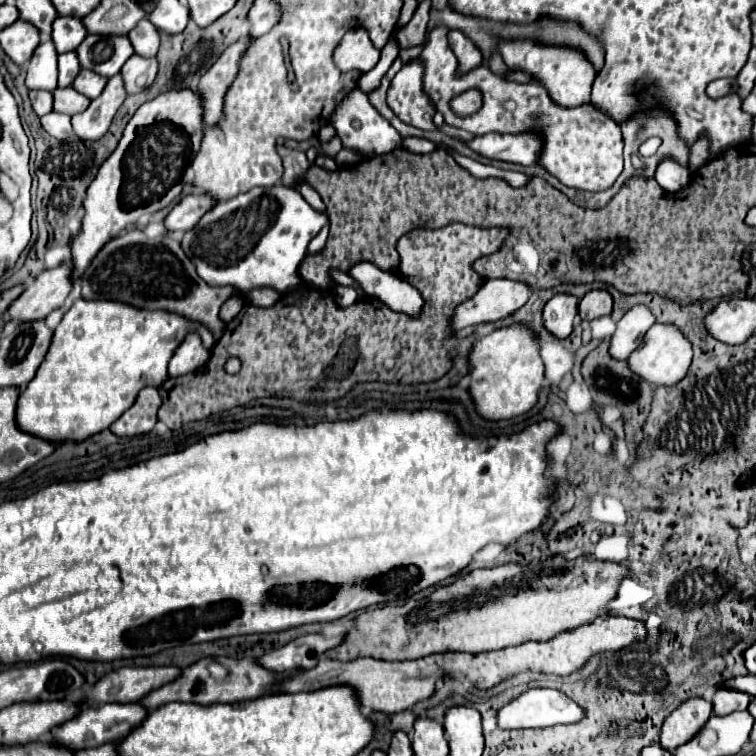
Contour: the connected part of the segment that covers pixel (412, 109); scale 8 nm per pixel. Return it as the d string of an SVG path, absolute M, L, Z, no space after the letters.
M421 58L403 64L389 86L389 108L407 124L437 130L431 120L435 106L423 90L423 72L425 64Z

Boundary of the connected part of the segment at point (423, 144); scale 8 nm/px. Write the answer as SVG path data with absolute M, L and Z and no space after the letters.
M413 136L405 138L403 146L409 148L411 152L431 152L431 150L435 150L431 140L427 140L427 138L413 138Z

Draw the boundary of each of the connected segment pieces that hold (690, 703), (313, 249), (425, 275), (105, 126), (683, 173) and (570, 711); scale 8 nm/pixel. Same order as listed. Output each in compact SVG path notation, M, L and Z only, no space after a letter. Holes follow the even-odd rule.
M703 698L687 700L677 706L663 722L661 728L661 746L665 750L675 750L681 744L687 744L711 718L711 702Z
M325 226L309 244L309 254L319 254L327 242L327 232L329 232L329 226Z
M451 222L435 230L415 228L407 232L403 238L399 238L397 242L397 252L401 258L399 262L405 264L405 266L401 264L403 280L411 282L423 294L423 310L419 312L419 318L407 318L407 314L387 310L387 306L383 306L383 302L377 300L369 302L359 300L353 306L341 308L337 306L335 298L329 292L307 284L303 284L299 290L291 294L283 294L283 298L271 308L245 304L243 310L231 322L227 322L227 328L221 340L213 346L211 360L205 368L179 378L169 378L159 388L159 394L163 398L163 406L159 408L159 420L163 420L171 430L177 430L187 422L203 420L209 414L231 410L255 398L265 398L273 394L295 396L301 400L319 400L319 396L321 400L333 400L345 396L355 382L363 380L379 378L391 382L401 380L403 384L411 384L441 378L445 372L453 368L451 350L447 350L443 342L455 334L451 328L455 306L459 306L459 302L465 302L465 298L471 298L471 294L479 292L479 286L483 286L483 278L471 267L473 260L499 250L505 236L507 230L501 228L477 228L461 222ZM227 356L241 358L243 368L239 374L223 376L223 364Z
M117 74L115 78L109 78L105 90L101 92L101 96L97 96L95 100L91 100L89 108L81 114L73 116L73 130L79 138L83 140L99 140L103 138L103 134L109 130L111 120L115 116L115 112L119 110L119 106L125 100L125 88L123 88L123 80Z
M665 156L655 170L655 180L661 186L665 186L667 192L677 192L681 186L685 186L689 182L689 178L691 178L689 170L671 156Z
M533 688L517 700L503 706L497 714L499 726L517 728L549 728L557 724L577 724L585 718L585 710L561 690Z

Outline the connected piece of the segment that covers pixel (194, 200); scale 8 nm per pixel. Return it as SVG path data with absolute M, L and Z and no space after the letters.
M189 194L185 198L181 198L181 202L167 214L165 218L165 228L169 232L187 232L191 230L199 218L211 210L211 206L215 206L215 202L211 202L211 198L207 198L207 194Z

